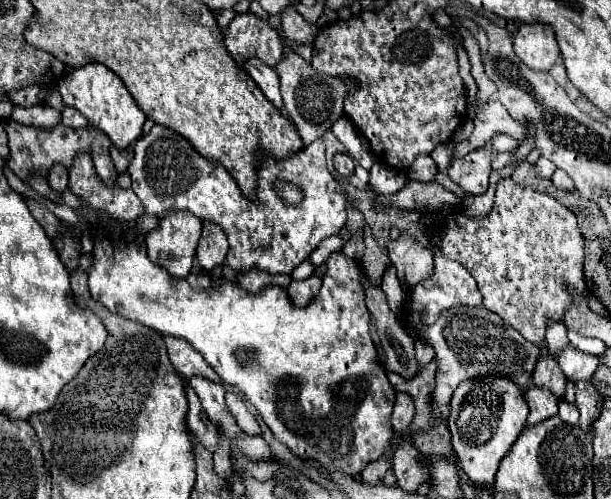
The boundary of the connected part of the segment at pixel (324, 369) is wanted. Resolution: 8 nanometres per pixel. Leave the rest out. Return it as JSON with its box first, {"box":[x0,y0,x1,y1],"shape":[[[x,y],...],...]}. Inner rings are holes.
{"box":[69,155,396,475],"shape":[[[81,155],[73,161],[69,171],[69,189],[83,199],[81,203],[85,211],[78,215],[83,223],[88,223],[85,225],[91,226],[88,233],[95,242],[93,269],[89,271],[89,291],[93,299],[101,301],[109,311],[121,313],[123,317],[147,325],[163,335],[187,339],[225,383],[233,383],[245,393],[273,435],[295,455],[315,459],[331,471],[341,469],[347,475],[359,475],[369,461],[379,459],[387,451],[393,433],[389,419],[396,390],[379,362],[375,345],[371,343],[369,315],[361,287],[363,273],[355,259],[349,259],[343,253],[333,253],[327,259],[327,273],[321,291],[307,307],[295,307],[289,301],[287,291],[281,287],[267,287],[261,293],[251,295],[237,285],[219,281],[217,289],[211,289],[211,277],[197,271],[189,273],[189,283],[177,283],[165,269],[153,267],[147,255],[145,237],[133,231],[135,219],[143,215],[143,205],[131,189],[119,189],[117,185],[113,189],[105,187],[97,177],[89,155]],[[99,211],[107,211],[111,221],[101,223]]]}

